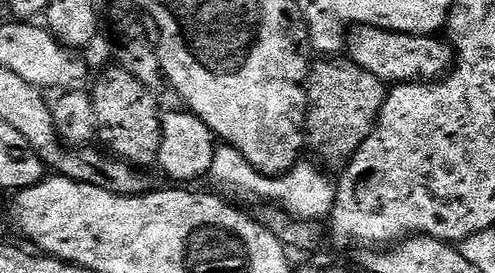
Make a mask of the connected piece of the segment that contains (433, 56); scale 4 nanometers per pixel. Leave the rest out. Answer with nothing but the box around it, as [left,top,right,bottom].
[346,26,458,85]

